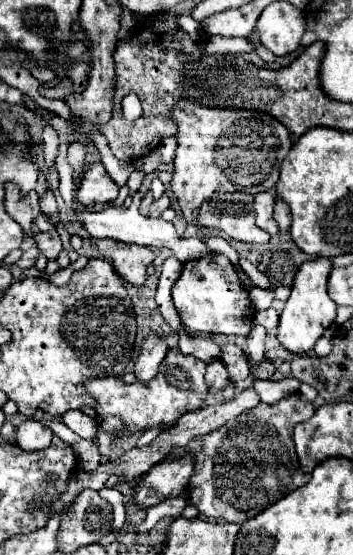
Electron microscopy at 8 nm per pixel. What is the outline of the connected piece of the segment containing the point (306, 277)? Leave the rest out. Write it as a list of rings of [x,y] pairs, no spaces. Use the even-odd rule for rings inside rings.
[[[318,257],[316,261],[308,261],[298,269],[298,273],[294,277],[292,295],[284,305],[284,311],[280,315],[280,325],[278,325],[278,341],[286,351],[296,353],[296,355],[312,351],[316,341],[330,327],[330,323],[336,319],[336,305],[328,297],[328,291],[326,291],[330,271],[332,271],[332,263],[326,257]]]

